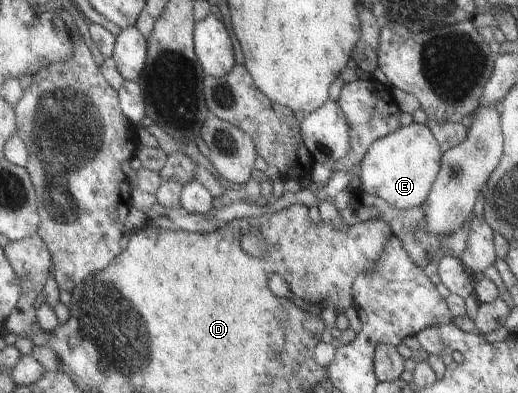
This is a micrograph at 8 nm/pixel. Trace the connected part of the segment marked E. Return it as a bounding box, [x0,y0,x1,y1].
[360,121,443,210]

